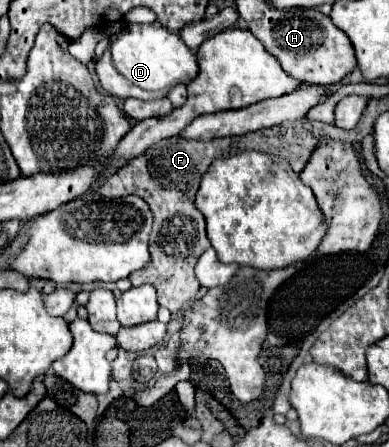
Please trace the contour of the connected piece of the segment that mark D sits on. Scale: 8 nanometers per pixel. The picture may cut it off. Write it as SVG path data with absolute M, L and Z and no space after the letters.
M158 22L128 24L96 62L96 74L102 88L112 96L160 100L166 98L174 86L188 84L198 74L198 62L180 34L166 30Z

